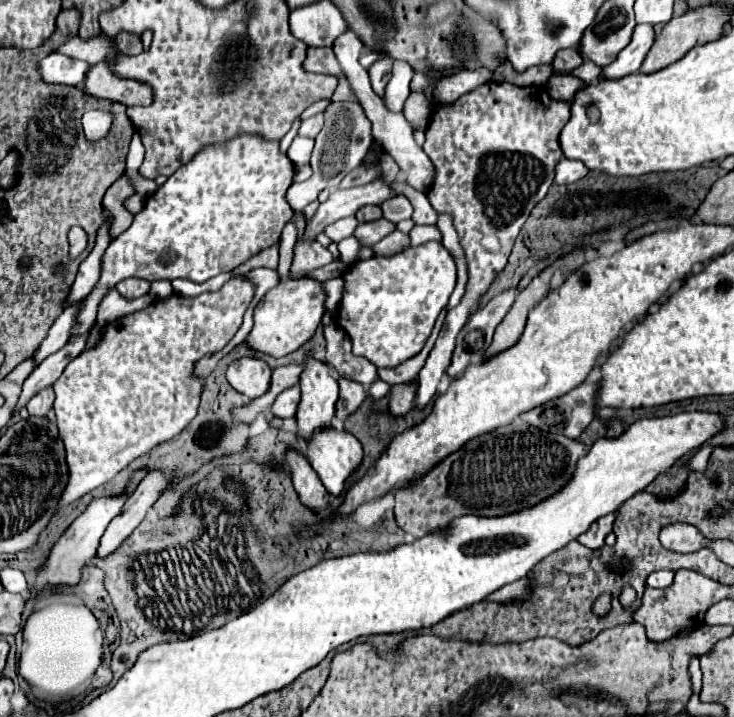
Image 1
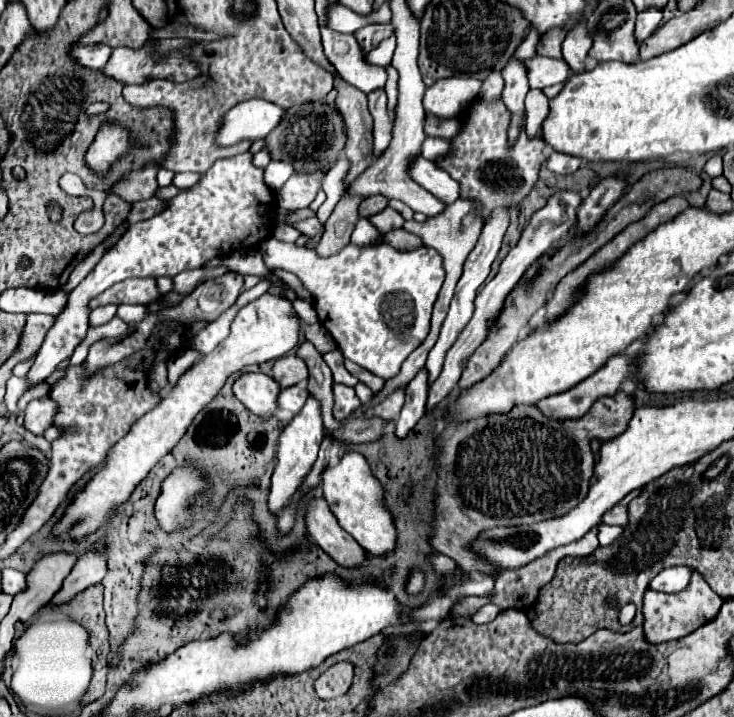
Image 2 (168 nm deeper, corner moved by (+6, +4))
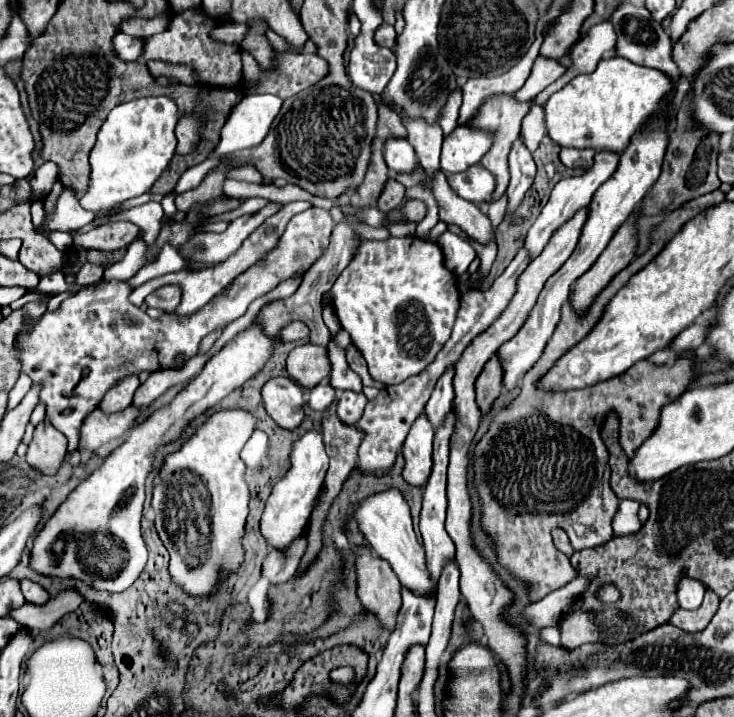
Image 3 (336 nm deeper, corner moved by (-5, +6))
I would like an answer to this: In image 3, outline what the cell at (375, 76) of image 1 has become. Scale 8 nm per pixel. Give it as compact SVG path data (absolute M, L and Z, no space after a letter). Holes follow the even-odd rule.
M390 136L384 142L384 160L392 172L408 172L412 166L416 166L418 158L414 154L414 148L408 144L406 138Z

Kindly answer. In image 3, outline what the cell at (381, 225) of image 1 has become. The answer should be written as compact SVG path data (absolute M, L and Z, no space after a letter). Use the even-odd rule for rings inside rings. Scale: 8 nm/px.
M410 200L410 202L404 202L402 214L412 222L420 222L426 214L426 206L420 200Z

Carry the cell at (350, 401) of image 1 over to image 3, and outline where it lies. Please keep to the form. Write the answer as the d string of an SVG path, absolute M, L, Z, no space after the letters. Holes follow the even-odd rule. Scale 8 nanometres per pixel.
M352 390L340 392L340 402L338 402L340 420L346 424L356 424L362 418L366 402L368 400L362 392L352 392Z

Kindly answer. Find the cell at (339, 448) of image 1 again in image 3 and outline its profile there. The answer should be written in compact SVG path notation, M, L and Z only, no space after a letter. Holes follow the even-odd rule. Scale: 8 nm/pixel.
M388 488L384 492L376 492L362 498L354 506L354 518L372 550L392 566L402 586L408 586L410 590L416 590L420 594L428 594L432 590L432 580L428 578L428 570L424 566L424 548L416 540L416 534L412 530L410 508L398 488Z

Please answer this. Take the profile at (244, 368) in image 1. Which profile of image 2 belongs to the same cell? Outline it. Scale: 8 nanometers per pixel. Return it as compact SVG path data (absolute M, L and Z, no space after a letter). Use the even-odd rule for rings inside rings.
M245 374L233 386L233 394L261 418L273 416L279 392L281 386L267 374Z

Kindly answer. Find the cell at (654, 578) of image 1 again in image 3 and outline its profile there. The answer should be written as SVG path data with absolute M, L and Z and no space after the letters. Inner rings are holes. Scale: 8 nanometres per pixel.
M680 578L678 586L676 586L676 598L678 598L678 604L686 610L694 610L696 606L700 606L702 598L704 598L704 584L698 580L698 578Z

